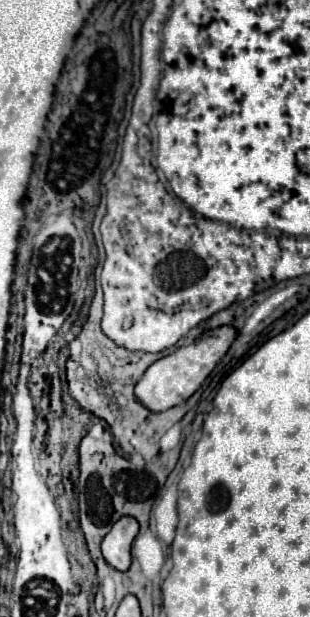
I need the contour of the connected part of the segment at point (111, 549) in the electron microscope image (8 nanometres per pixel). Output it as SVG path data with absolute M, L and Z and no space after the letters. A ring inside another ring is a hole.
M125 515L121 517L113 529L105 535L101 549L103 557L107 559L109 565L113 565L119 571L127 571L131 565L131 543L135 535L139 533L139 523L135 517Z

